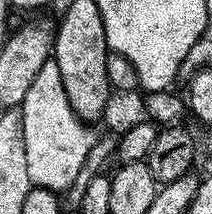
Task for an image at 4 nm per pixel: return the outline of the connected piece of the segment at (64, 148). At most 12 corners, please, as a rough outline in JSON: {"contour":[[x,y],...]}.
{"contour":[[50,59],[19,108],[30,186],[65,192],[97,135]]}

